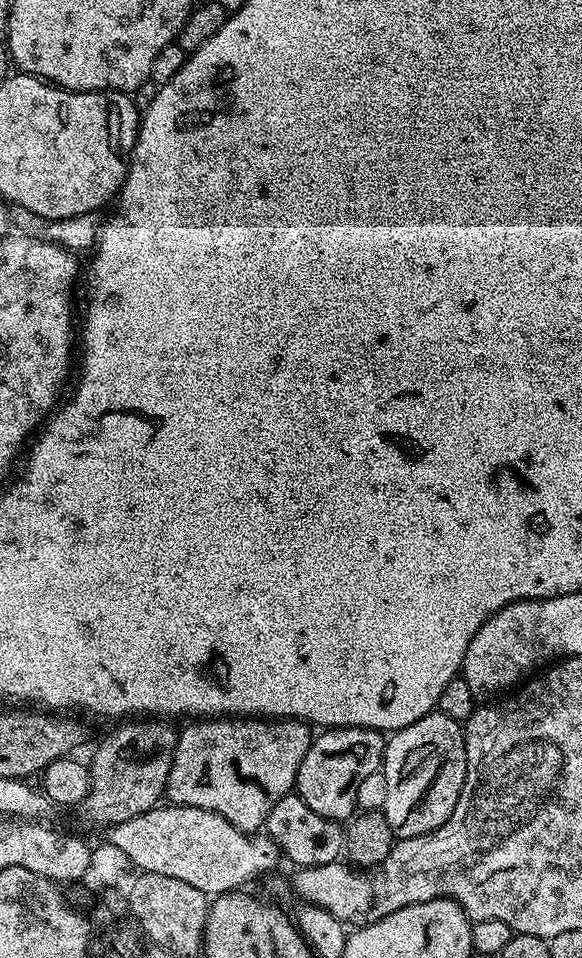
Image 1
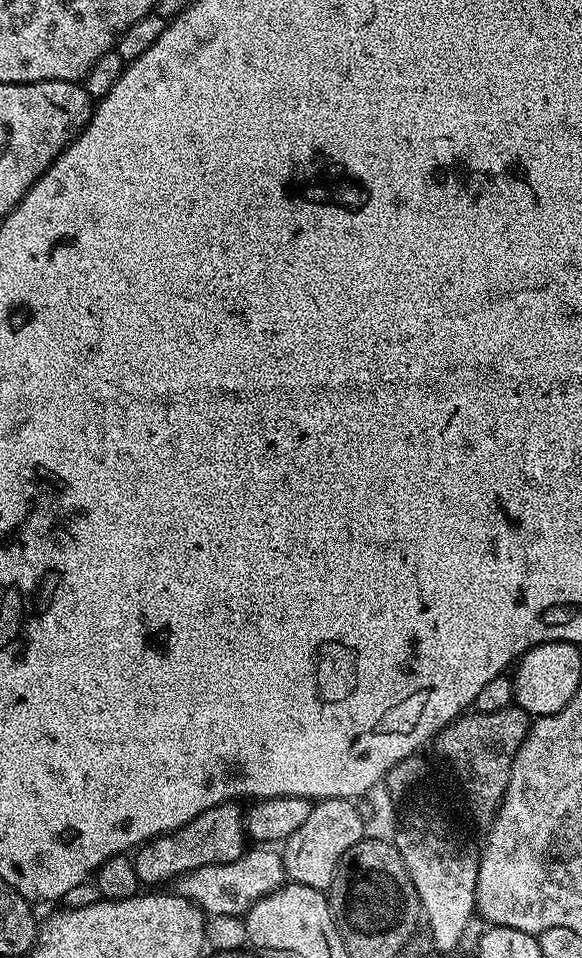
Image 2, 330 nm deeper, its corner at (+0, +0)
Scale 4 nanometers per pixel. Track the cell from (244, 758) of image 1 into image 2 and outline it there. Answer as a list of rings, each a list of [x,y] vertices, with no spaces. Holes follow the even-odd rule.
[[[229,802],[198,814],[176,832],[154,836],[148,843],[139,845],[134,852],[134,863],[141,885],[164,886],[167,880],[175,881],[185,872],[198,870],[198,866],[234,862],[234,858],[238,858],[244,851],[246,837],[242,808],[239,803]]]

